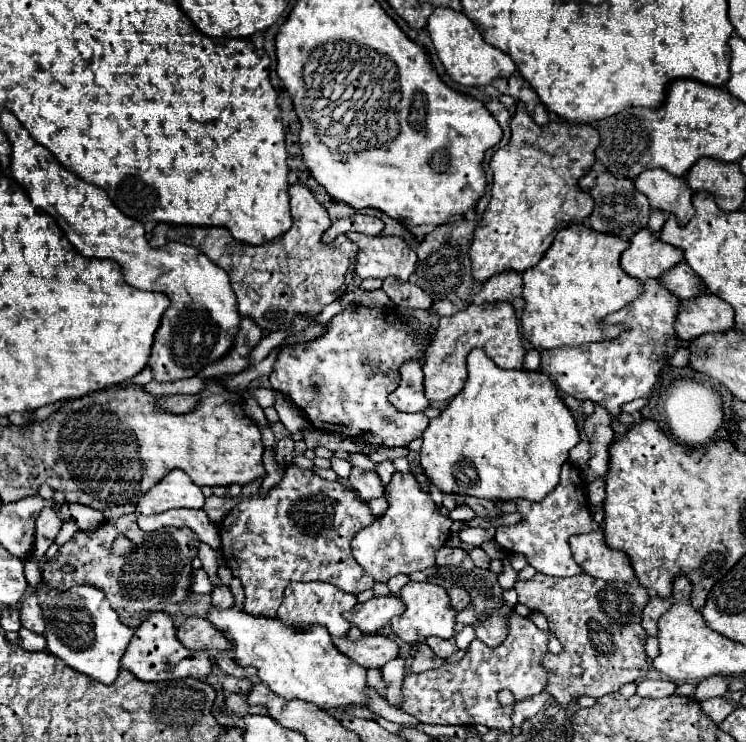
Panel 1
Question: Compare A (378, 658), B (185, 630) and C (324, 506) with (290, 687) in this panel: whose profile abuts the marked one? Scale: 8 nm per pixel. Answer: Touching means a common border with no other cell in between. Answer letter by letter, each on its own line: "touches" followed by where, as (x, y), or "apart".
A: touches (346, 655)
B: touches (221, 631)
C: touches (259, 615)

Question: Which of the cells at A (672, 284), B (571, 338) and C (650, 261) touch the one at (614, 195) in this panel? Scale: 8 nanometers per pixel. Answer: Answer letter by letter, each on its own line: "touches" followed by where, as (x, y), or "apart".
A: apart
B: touches (608, 233)
C: touches (637, 232)

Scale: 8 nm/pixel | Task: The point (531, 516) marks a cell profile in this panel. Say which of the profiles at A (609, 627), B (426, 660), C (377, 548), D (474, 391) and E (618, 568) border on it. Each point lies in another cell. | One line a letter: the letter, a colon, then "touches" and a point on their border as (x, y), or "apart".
A: touches (557, 576)
B: apart
C: apart
D: touches (548, 493)
E: touches (570, 546)

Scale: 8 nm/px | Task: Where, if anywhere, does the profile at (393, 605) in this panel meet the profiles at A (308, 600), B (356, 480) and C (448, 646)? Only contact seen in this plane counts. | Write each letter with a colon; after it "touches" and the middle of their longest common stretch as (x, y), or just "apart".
A: touches (348, 611)
B: apart
C: apart

